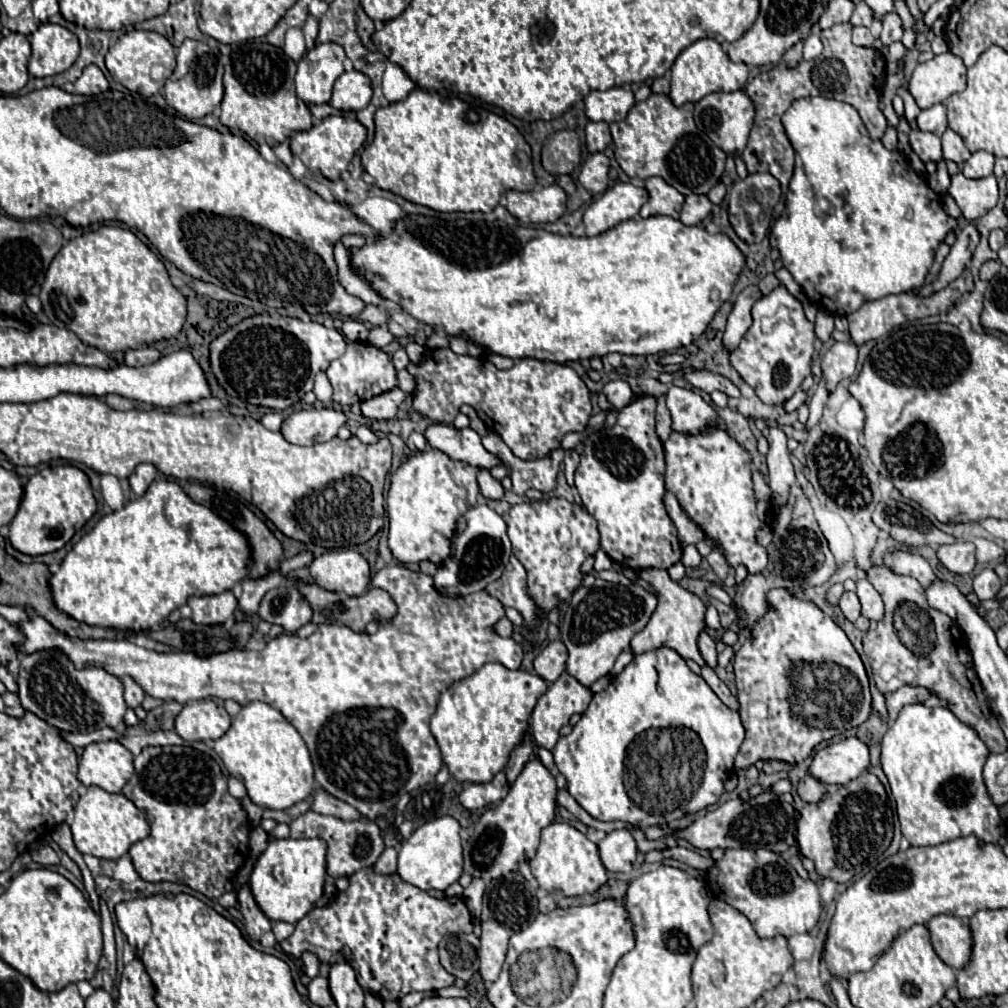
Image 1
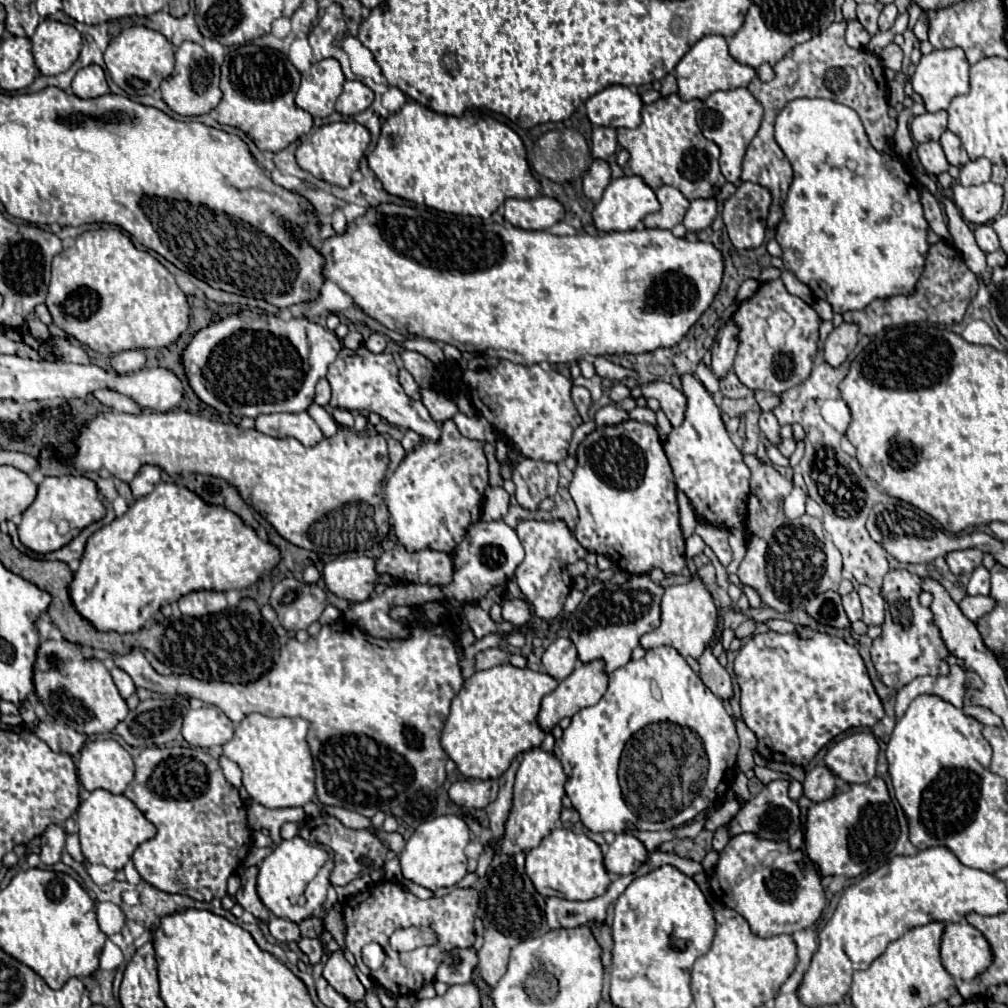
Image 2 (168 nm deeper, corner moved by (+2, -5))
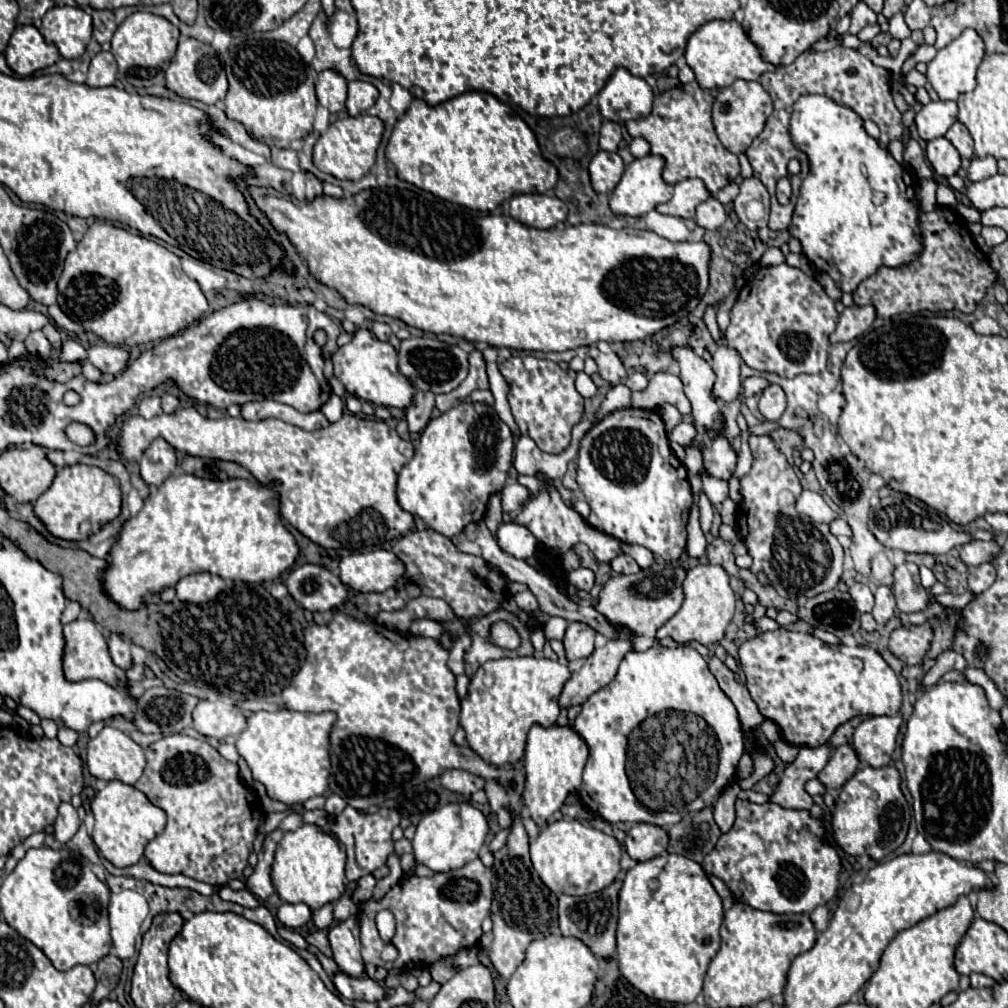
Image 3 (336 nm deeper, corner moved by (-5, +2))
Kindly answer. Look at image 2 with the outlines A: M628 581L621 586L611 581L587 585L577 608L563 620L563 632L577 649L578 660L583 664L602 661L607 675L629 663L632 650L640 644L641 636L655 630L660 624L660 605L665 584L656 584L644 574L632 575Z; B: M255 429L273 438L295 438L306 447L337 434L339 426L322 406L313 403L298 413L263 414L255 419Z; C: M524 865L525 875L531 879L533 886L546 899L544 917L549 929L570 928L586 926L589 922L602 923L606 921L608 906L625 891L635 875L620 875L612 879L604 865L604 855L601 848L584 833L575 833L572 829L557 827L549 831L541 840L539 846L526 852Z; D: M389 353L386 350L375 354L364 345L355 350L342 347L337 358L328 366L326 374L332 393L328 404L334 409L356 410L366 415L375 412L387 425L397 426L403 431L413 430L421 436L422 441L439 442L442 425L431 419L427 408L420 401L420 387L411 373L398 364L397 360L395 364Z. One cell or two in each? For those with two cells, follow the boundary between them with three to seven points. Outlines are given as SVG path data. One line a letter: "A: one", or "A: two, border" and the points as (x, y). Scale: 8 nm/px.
A: one
B: two, border (305, 411), (316, 423), (326, 436)
C: two, border (612, 879), (604, 893), (590, 899), (572, 900), (553, 895), (545, 898)
D: two, border (399, 364), (397, 367), (398, 383), (409, 396), (419, 399)

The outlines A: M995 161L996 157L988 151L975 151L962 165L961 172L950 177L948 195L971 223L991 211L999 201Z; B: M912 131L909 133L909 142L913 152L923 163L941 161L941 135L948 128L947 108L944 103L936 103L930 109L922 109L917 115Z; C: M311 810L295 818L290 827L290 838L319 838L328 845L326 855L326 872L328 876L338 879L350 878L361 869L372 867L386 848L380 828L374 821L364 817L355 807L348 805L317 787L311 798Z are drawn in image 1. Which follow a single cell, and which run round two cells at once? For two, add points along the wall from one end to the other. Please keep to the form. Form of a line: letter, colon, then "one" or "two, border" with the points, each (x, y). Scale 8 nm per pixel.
A: two, border (961, 172), (970, 178), (981, 178), (989, 174), (993, 175)
B: two, border (915, 128), (933, 132), (939, 137)
C: two, border (311, 810), (343, 820), (355, 820), (363, 817)

